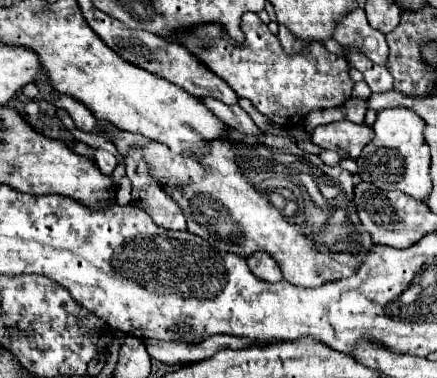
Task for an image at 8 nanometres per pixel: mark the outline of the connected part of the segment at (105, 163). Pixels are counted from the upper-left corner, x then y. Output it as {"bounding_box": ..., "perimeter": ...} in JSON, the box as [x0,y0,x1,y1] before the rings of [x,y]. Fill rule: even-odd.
{"bounding_box":[94,149,118,175],"perimeter":[[[94,149],[94,161],[98,165],[98,169],[104,173],[104,175],[112,175],[114,167],[118,165],[118,159],[108,153],[108,151],[102,151],[102,149]]]}

